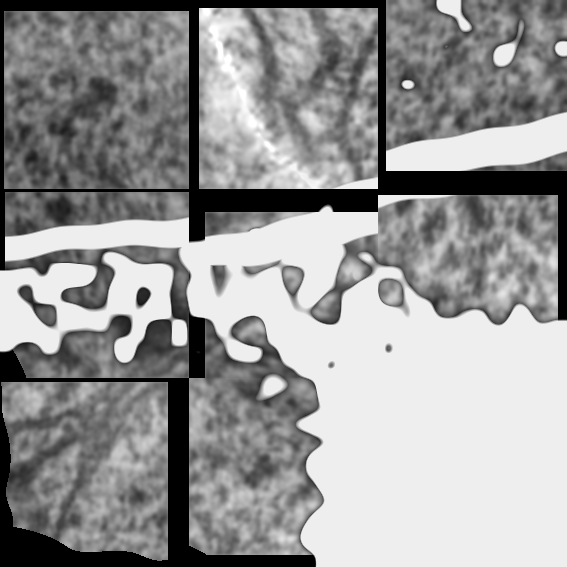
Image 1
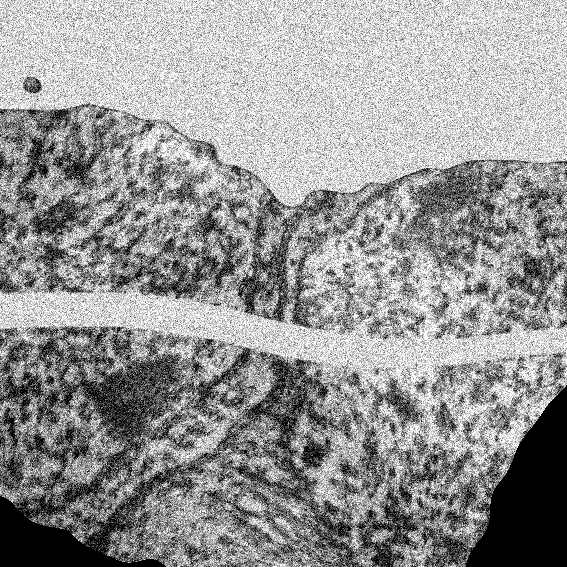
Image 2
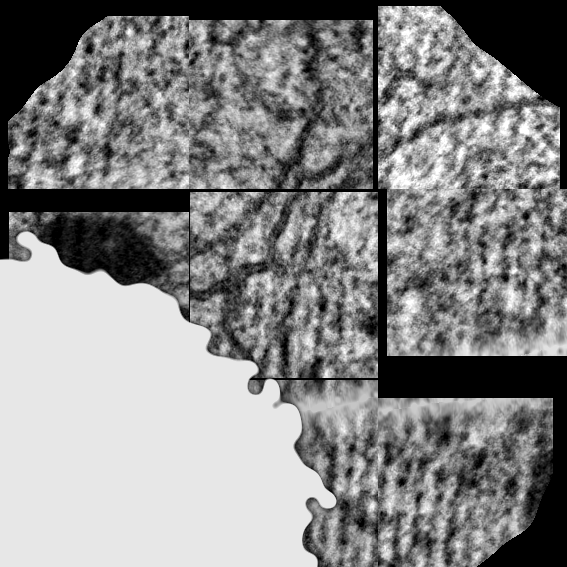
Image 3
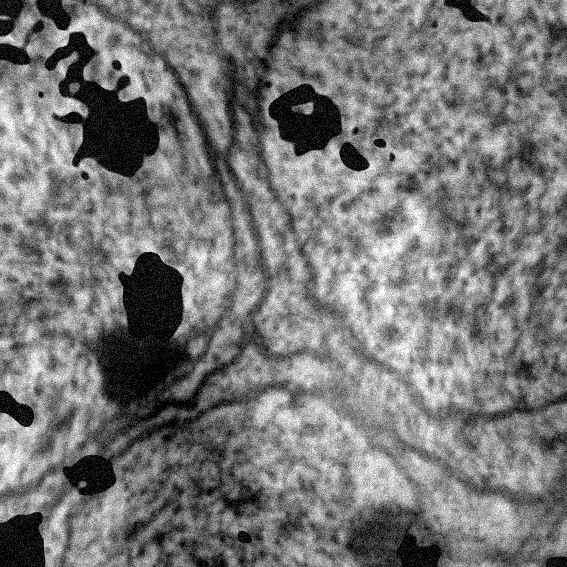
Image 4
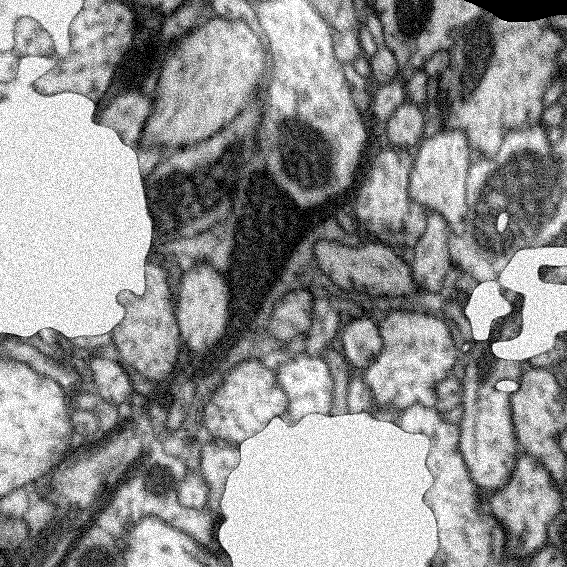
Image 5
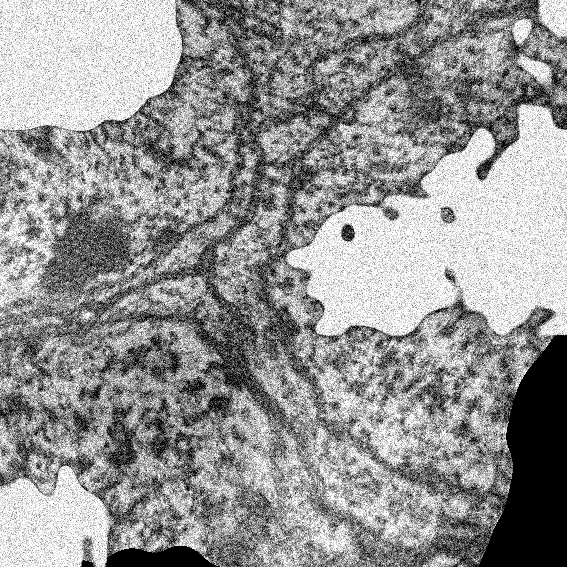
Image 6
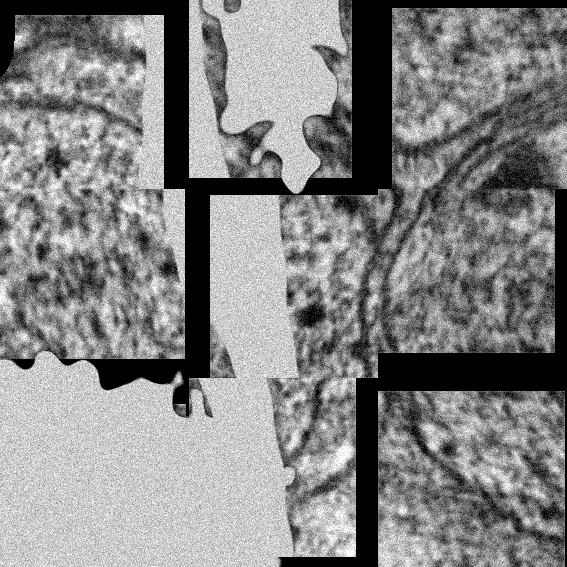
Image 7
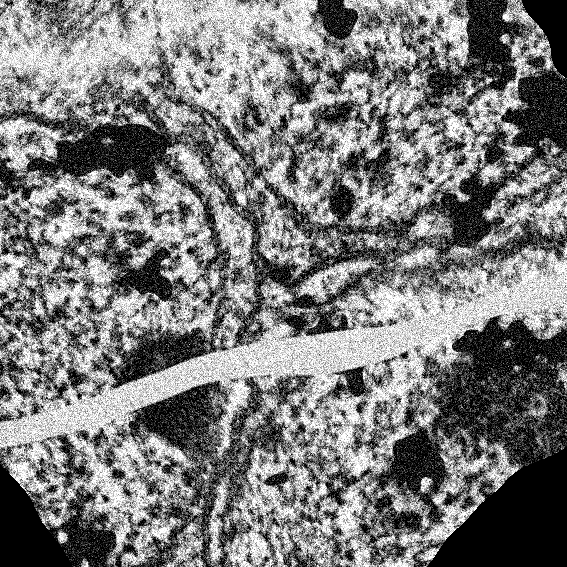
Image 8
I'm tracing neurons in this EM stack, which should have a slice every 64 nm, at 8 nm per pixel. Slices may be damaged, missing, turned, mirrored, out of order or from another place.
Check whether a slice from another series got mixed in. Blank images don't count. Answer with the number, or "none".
5

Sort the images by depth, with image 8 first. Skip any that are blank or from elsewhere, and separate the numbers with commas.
8, 3, 4, 1, 6, 7, 2

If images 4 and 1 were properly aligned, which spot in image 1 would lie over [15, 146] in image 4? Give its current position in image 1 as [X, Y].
[68, 55]

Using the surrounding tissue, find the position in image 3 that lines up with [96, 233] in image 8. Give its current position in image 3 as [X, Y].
[198, 130]

